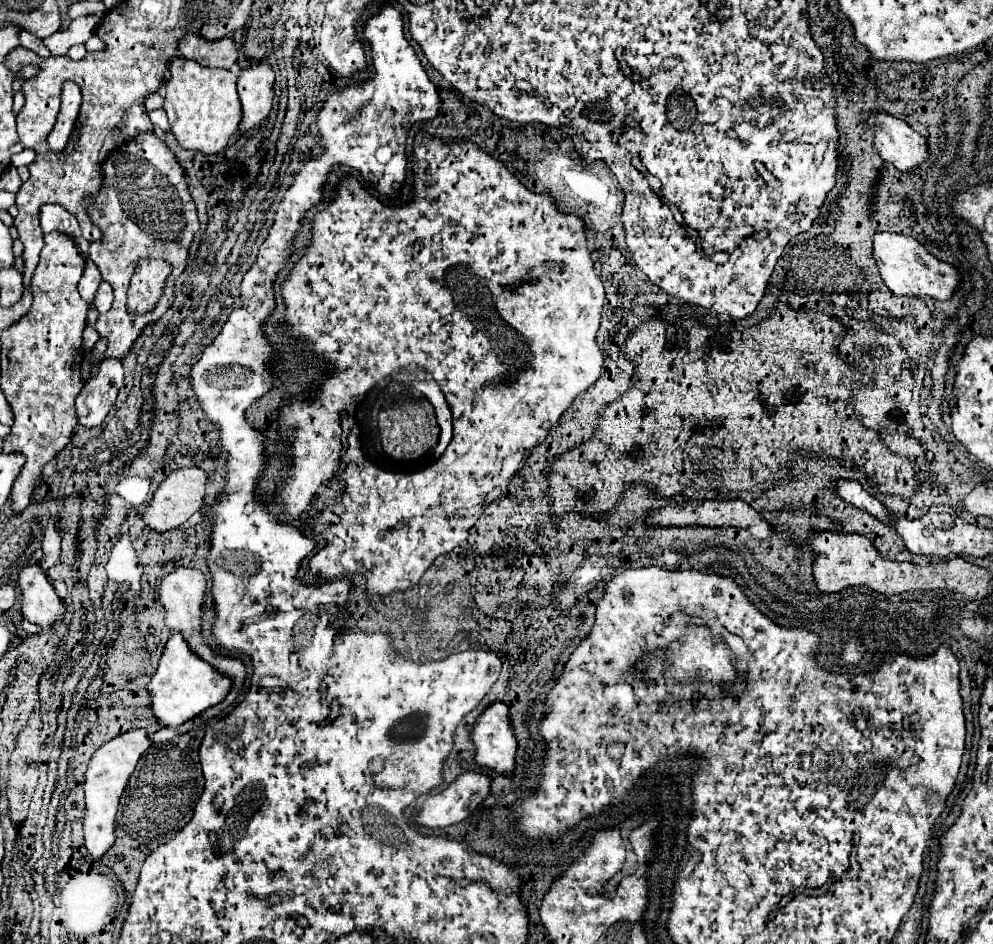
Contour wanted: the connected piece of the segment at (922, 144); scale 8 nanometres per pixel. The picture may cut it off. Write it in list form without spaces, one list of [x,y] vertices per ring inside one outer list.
[[[869,113],[867,127],[875,133],[875,151],[883,161],[893,163],[899,171],[911,171],[927,159],[927,141],[905,121],[889,113]]]

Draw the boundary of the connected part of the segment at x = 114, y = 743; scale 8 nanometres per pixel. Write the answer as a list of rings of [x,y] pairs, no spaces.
[[[129,729],[127,733],[121,733],[111,741],[105,741],[89,761],[89,767],[85,771],[85,781],[83,781],[83,793],[85,793],[85,805],[87,805],[85,817],[83,817],[83,831],[85,831],[85,847],[95,859],[99,859],[115,841],[113,823],[115,823],[119,799],[123,795],[123,789],[139,757],[151,745],[147,733],[149,729]]]

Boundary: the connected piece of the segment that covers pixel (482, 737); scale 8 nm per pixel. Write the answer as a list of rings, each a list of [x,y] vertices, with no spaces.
[[[501,701],[491,703],[471,727],[475,745],[475,763],[497,773],[513,773],[515,765],[515,735],[507,721],[507,707]]]

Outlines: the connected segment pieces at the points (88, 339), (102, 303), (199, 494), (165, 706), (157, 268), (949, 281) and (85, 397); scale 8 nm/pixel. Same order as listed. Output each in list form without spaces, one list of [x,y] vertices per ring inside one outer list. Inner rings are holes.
[[[89,325],[86,326],[83,332],[82,348],[85,351],[91,350],[98,341],[99,335],[96,330]]]
[[[101,281],[99,289],[95,293],[93,305],[95,305],[95,309],[99,313],[107,313],[111,309],[111,303],[113,303],[113,289],[111,289],[111,285],[107,281]]]
[[[199,467],[177,469],[177,471],[169,473],[159,483],[149,505],[145,507],[145,513],[141,515],[143,523],[153,531],[169,531],[169,529],[179,527],[181,523],[185,523],[187,517],[191,517],[201,505],[201,499],[203,499],[203,493],[205,493],[205,481],[207,481],[207,475]]]
[[[173,633],[169,637],[163,655],[159,659],[159,667],[151,677],[151,681],[145,685],[145,691],[151,697],[149,709],[153,711],[155,721],[163,727],[179,727],[187,719],[197,717],[205,709],[223,701],[229,689],[231,689],[231,681],[219,675],[211,665],[207,665],[195,653],[191,653],[187,641],[179,633]]]
[[[140,259],[139,267],[131,279],[127,307],[131,313],[145,313],[155,307],[162,295],[165,281],[172,267],[163,260]]]
[[[875,233],[873,235],[873,259],[879,267],[883,283],[895,295],[909,295],[909,297],[933,297],[945,301],[959,283],[959,273],[949,263],[935,259],[917,239],[907,237],[903,233]]]
[[[103,359],[97,367],[97,375],[83,385],[75,399],[77,419],[85,427],[101,425],[109,409],[115,403],[115,397],[123,385],[123,365],[119,359]]]

